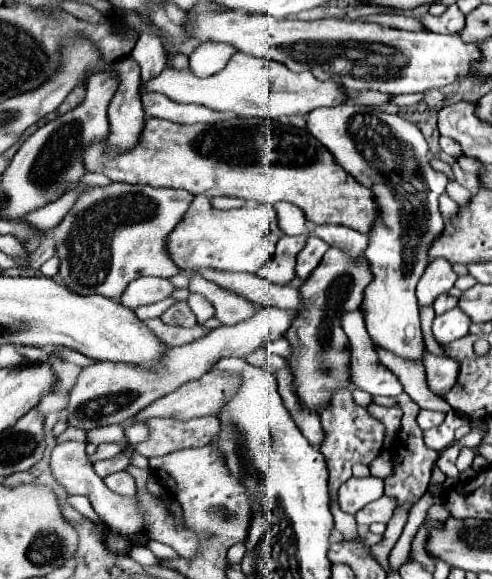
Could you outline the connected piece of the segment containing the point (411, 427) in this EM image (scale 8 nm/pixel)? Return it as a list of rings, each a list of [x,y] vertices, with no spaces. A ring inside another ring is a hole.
[[[406,392],[400,394],[400,396],[394,396],[394,398],[374,396],[374,402],[376,402],[376,404],[378,404],[378,402],[388,402],[388,404],[394,404],[394,406],[402,408],[402,412],[404,412],[404,414],[402,414],[400,436],[398,436],[398,440],[396,440],[398,446],[402,444],[402,462],[400,462],[398,454],[394,454],[394,460],[392,460],[392,474],[384,478],[384,484],[386,484],[384,494],[396,498],[398,508],[404,506],[404,504],[412,504],[412,506],[414,506],[414,504],[424,496],[424,492],[426,492],[426,488],[428,488],[428,482],[430,482],[430,476],[432,476],[432,468],[434,468],[434,462],[436,462],[436,458],[438,458],[438,452],[428,450],[428,446],[424,444],[424,440],[422,440],[422,430],[420,430],[418,424],[416,424],[416,416],[418,416],[418,412],[420,412],[420,406],[418,406]]]

